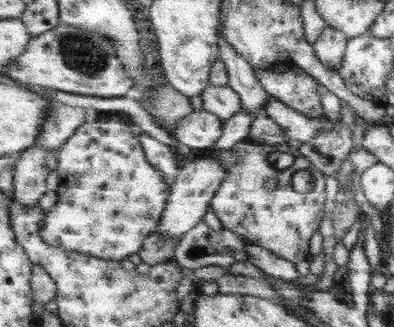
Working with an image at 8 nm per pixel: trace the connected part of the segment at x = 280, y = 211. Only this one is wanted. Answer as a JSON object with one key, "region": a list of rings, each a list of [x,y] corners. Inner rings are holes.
{"region":[[[243,140],[227,151],[213,149],[211,155],[220,158],[228,173],[210,208],[218,214],[225,229],[232,230],[247,239],[247,242],[268,248],[271,252],[297,264],[301,260],[306,260],[311,238],[319,230],[319,224],[323,220],[327,200],[326,175],[317,170],[314,164],[295,148],[288,150],[295,155],[295,164],[288,171],[283,172],[271,166],[269,153],[283,148],[280,145],[258,145],[251,140]],[[299,170],[307,170],[314,177],[312,191],[301,193],[293,188],[293,174]],[[269,176],[277,180],[272,191],[265,190],[265,180]]]}

